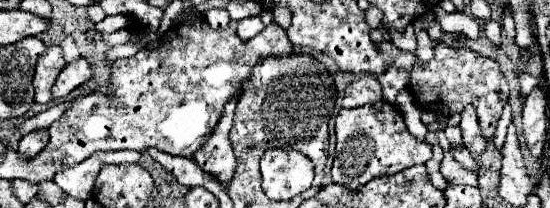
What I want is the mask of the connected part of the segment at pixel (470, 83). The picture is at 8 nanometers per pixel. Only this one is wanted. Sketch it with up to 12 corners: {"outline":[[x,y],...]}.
{"outline":[[436,43],[408,87],[444,117],[474,105],[494,137],[508,83],[494,59]]}

